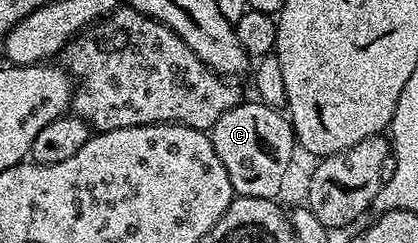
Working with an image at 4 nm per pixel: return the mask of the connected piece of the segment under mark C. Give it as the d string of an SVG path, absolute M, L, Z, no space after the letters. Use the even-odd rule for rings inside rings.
M251 100L235 105L212 125L212 146L218 151L218 159L222 159L222 167L226 167L226 175L230 175L233 194L276 199L279 198L282 175L298 142L292 132L292 122L279 108Z

